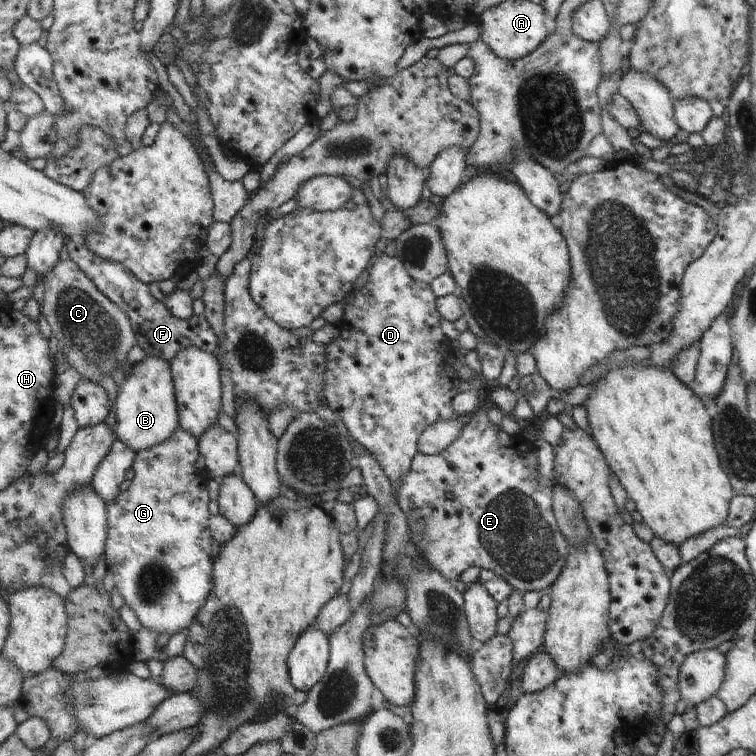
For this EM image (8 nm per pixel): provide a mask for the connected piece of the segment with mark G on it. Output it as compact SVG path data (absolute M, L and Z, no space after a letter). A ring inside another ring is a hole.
M180 426L164 443L137 453L129 488L106 505L110 532L105 552L107 570L113 574L115 587L125 604L135 612L141 626L157 634L167 632L171 636L189 629L201 610L199 604L187 604L175 590L177 572L187 566L203 566L203 572L213 572L213 564L209 564L212 537L209 518L212 515L209 512L208 480L197 466L201 455L196 436Z

